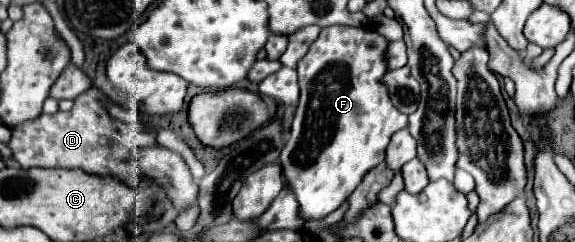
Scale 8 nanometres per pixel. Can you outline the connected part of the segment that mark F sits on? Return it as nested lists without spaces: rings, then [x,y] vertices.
[[[332,25],[322,29],[320,37],[310,45],[310,51],[298,63],[300,103],[292,119],[288,141],[280,153],[280,165],[286,185],[290,185],[290,189],[294,191],[300,203],[300,215],[306,221],[322,219],[334,209],[338,209],[358,187],[364,173],[368,173],[368,169],[384,161],[392,133],[408,125],[408,117],[392,105],[388,87],[382,83],[382,77],[388,71],[388,43],[390,41],[382,37],[378,31],[374,31],[372,25]]]

